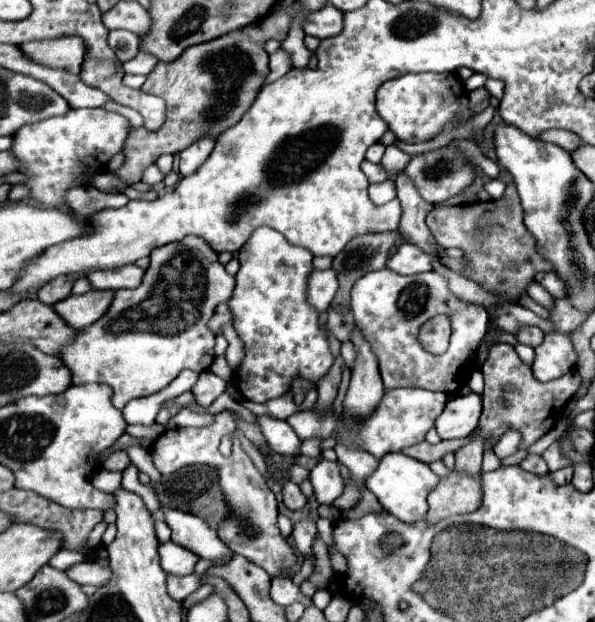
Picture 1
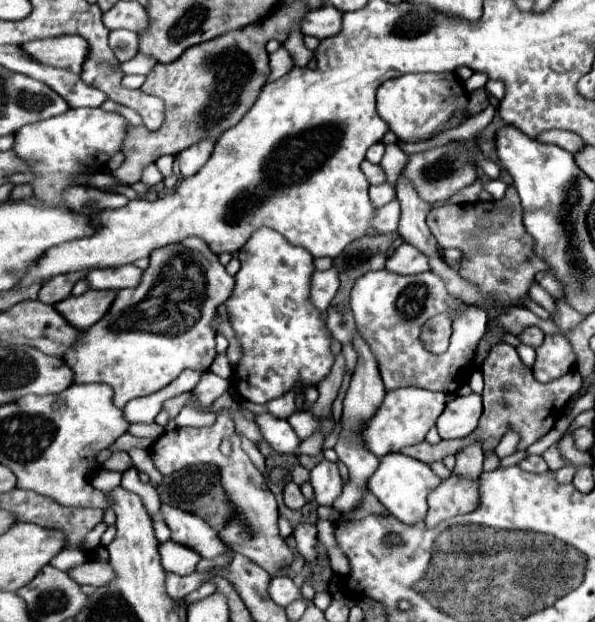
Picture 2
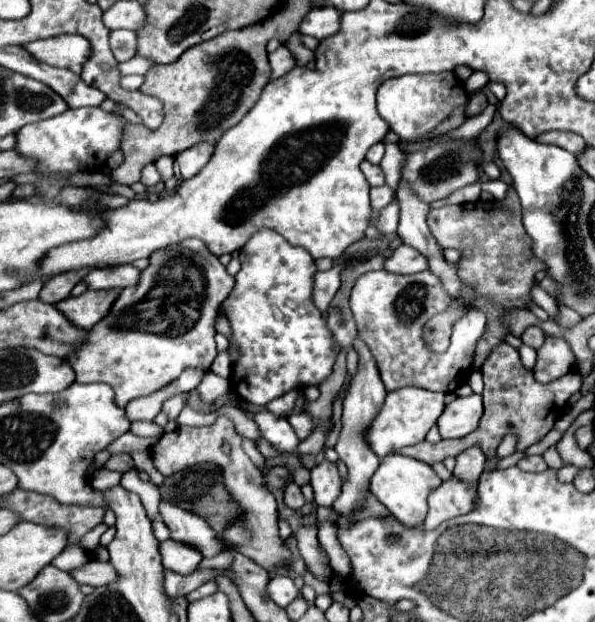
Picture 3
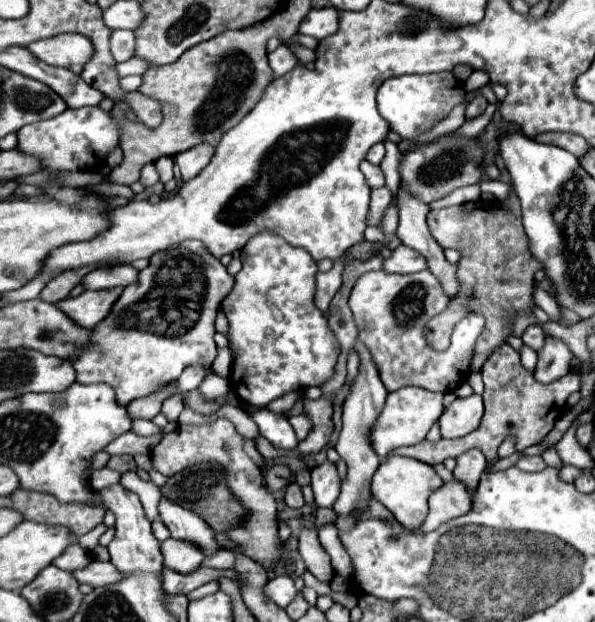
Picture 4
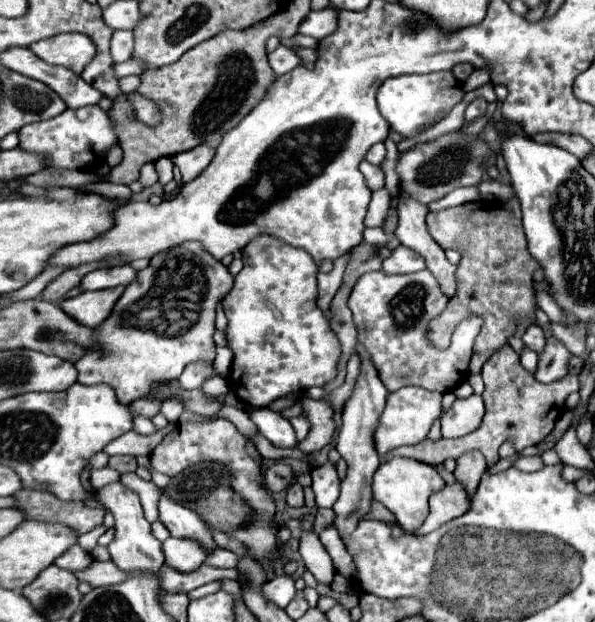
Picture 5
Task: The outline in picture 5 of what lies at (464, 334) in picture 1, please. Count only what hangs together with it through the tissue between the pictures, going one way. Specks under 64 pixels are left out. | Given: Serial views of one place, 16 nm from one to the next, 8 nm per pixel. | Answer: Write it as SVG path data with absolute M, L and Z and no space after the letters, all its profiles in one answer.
M378 270L358 278L356 286L352 288L348 306L354 314L358 340L370 352L380 380L388 392L396 392L402 386L420 386L446 394L454 392L468 380L474 340L480 334L484 318L464 318L454 330L452 344L446 350L436 350L426 338L426 326L448 306L448 302L450 298L442 292L438 280L428 270L404 276Z

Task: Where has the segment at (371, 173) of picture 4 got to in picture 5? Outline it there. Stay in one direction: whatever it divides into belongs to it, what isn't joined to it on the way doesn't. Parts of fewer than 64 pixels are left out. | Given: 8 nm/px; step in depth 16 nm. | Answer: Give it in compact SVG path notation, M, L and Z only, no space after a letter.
M366 160L360 164L360 172L364 174L366 178L366 184L368 188L382 188L384 186L384 172L380 170L380 166L374 166L374 164L368 164Z

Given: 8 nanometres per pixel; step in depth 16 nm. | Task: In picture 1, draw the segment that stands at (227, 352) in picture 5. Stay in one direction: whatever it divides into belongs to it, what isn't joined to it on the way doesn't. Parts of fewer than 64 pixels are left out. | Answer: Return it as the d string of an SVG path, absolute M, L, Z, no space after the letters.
M216 358L216 360L212 362L210 370L212 370L216 376L224 378L224 380L232 380L232 372L230 372L230 368L228 368L228 364L226 364L224 358Z

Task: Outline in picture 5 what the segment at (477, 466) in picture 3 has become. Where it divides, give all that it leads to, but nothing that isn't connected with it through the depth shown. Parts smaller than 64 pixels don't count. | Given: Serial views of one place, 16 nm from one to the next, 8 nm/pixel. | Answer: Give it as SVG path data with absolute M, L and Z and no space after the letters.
M466 452L464 456L460 456L456 460L456 470L454 470L454 476L460 484L466 486L468 494L474 494L476 492L476 484L480 482L480 476L484 474L486 470L486 460L482 456L482 452Z

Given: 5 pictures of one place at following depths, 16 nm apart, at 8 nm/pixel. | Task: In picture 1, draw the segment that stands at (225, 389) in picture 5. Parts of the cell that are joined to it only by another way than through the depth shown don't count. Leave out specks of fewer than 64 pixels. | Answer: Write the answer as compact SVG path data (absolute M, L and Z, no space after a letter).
M206 370L206 372L200 374L198 382L194 384L192 394L194 394L194 398L196 398L196 402L198 402L200 406L210 406L212 400L218 398L224 390L226 390L226 380L218 378L218 376L212 374L210 370Z

